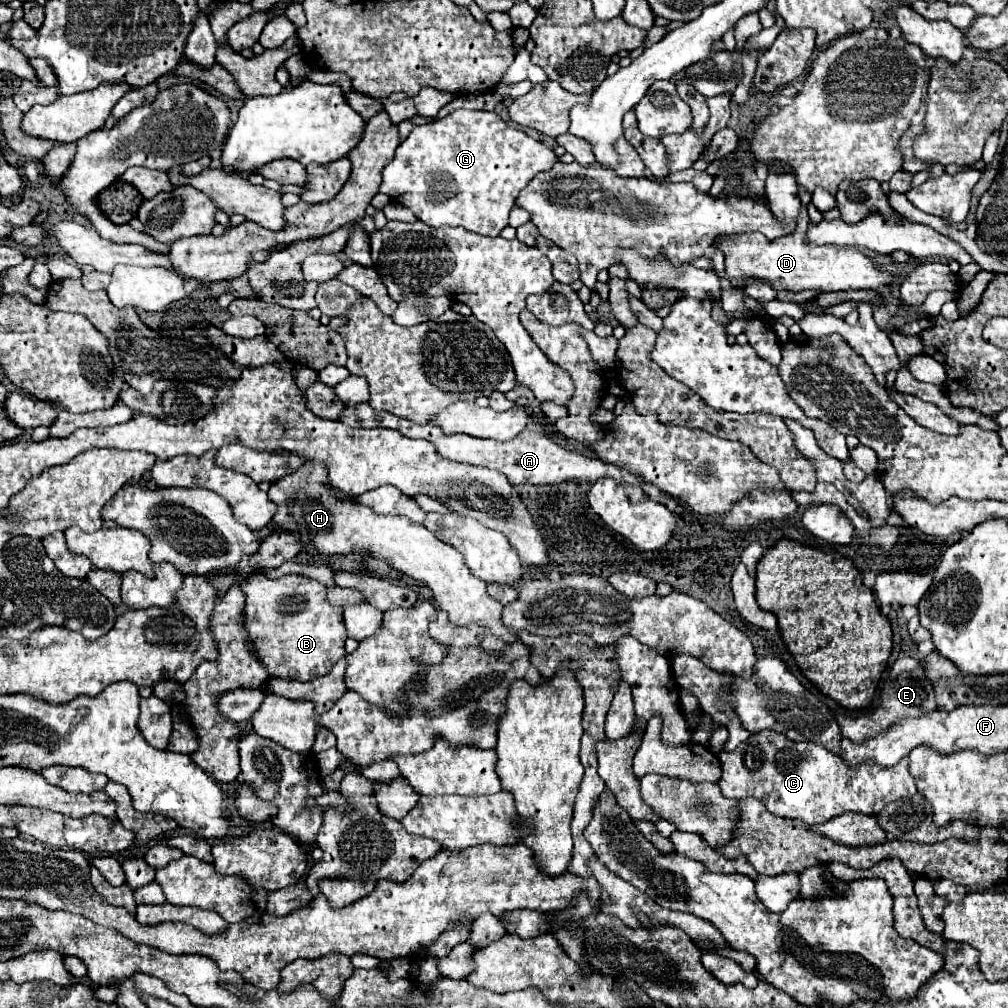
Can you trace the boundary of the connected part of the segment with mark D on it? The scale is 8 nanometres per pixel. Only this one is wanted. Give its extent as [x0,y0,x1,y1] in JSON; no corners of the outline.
[713,218,893,292]

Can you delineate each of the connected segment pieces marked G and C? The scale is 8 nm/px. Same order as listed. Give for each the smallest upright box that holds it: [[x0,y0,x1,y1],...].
[[379,110,557,238],[719,730,917,824]]

